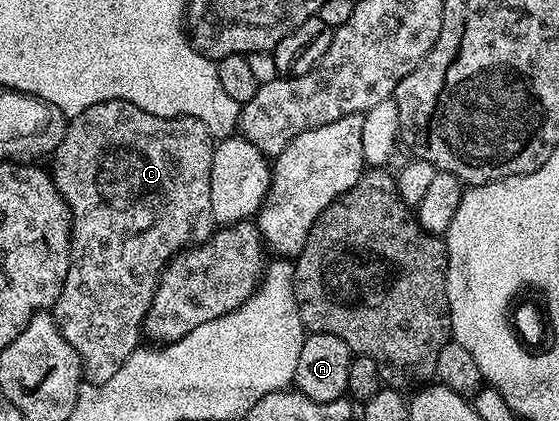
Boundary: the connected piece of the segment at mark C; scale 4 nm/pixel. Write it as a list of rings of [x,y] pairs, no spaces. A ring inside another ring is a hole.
[[[105,100],[88,110],[84,114],[73,117],[66,125],[66,133],[56,146],[53,153],[54,168],[52,175],[56,190],[64,198],[64,202],[70,207],[70,223],[72,225],[72,235],[70,237],[70,269],[66,275],[64,286],[60,290],[60,298],[54,304],[52,315],[58,324],[58,329],[68,338],[72,350],[82,360],[82,371],[85,379],[92,384],[103,384],[124,366],[124,362],[130,357],[138,347],[144,336],[144,325],[146,315],[152,306],[152,298],[156,294],[158,280],[162,276],[166,265],[183,251],[187,245],[197,246],[203,240],[209,240],[216,231],[214,215],[212,214],[212,158],[216,141],[210,135],[208,126],[191,116],[157,116],[148,114],[148,110],[140,110],[140,106],[130,103],[129,100]]]

